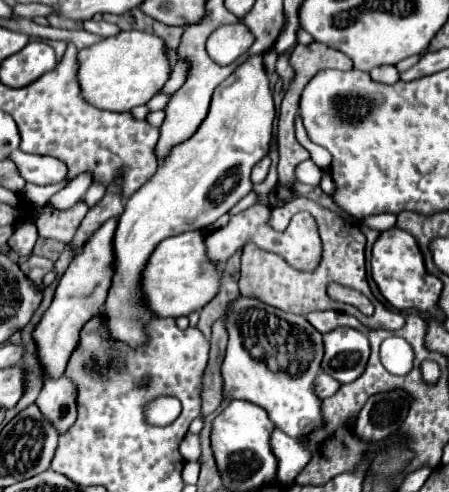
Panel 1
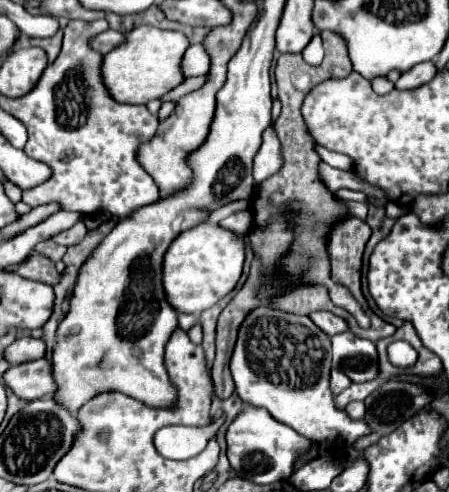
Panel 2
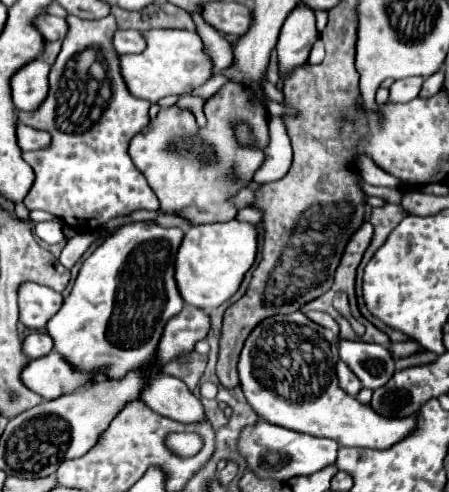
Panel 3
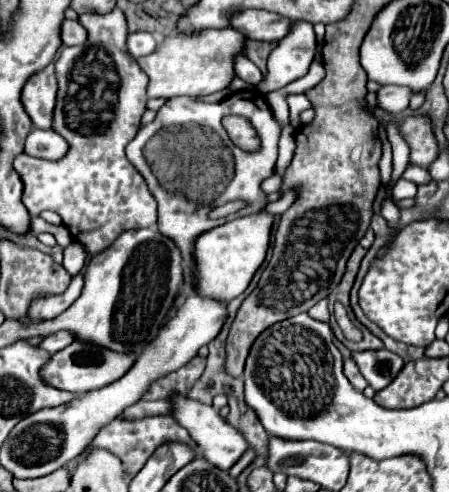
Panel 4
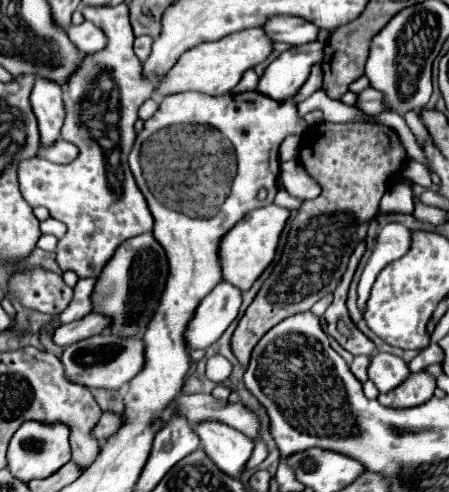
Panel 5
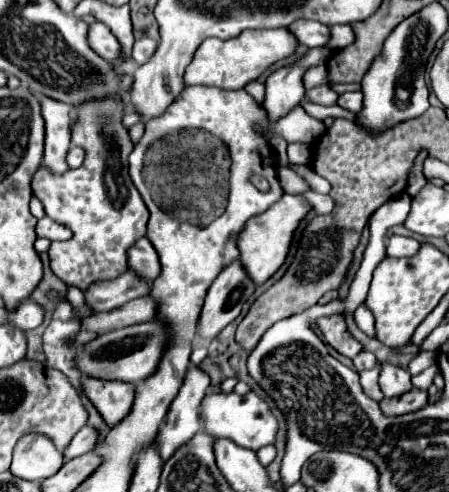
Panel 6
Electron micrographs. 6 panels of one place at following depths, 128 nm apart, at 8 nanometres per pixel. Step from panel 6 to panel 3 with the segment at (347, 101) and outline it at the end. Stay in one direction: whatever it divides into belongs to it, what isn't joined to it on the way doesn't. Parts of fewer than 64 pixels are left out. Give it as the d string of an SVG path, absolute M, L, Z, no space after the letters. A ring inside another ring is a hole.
M412 76L412 78L404 78L404 80L396 80L390 86L390 102L410 102L420 94L424 78L422 76Z

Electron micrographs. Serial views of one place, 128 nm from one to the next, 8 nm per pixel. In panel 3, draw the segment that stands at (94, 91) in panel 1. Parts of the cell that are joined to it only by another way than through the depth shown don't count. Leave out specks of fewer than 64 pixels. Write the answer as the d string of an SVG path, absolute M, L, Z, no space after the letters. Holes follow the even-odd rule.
M146 30L146 50L140 54L120 56L122 80L132 96L158 102L164 96L182 96L204 84L212 76L212 62L202 50L202 40L196 32L188 30Z

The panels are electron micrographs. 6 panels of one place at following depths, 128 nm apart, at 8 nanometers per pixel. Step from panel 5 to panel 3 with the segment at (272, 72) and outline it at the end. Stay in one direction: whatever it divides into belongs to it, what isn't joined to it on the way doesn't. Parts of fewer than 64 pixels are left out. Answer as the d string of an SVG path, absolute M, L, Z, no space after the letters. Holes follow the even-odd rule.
M306 4L296 6L288 14L288 18L280 30L278 44L276 44L276 52L278 52L278 60L280 60L278 88L282 88L282 78L286 72L290 72L292 68L304 64L308 60L308 54L316 40L318 40L318 30L316 30L316 20L314 20L312 8L308 8Z

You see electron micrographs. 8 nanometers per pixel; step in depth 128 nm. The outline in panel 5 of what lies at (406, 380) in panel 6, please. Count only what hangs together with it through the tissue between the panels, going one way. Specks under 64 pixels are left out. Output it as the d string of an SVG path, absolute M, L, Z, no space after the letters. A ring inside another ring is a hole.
M374 354L368 366L368 378L376 384L380 392L396 388L410 374L408 364L394 354Z

